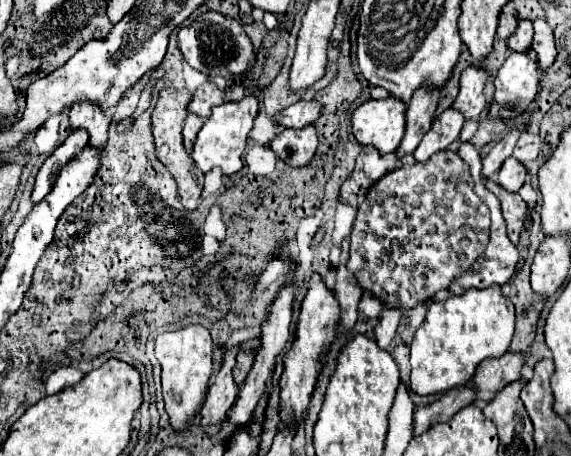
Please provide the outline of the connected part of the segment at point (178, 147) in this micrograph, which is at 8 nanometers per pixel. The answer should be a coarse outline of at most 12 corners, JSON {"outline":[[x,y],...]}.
{"outline":[[162,88],[152,112],[156,158],[178,184],[184,208],[198,206],[182,124],[194,92]]}

